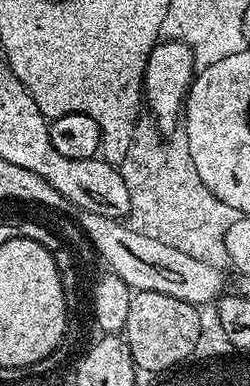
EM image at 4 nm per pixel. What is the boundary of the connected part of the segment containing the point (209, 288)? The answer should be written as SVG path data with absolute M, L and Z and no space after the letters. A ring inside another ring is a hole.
M79 210L75 213L80 228L92 248L108 263L107 271L113 276L122 278L136 292L157 292L170 294L187 304L203 306L225 295L225 273L206 261L194 258L158 238L150 238L139 227L131 228L123 219L115 220L106 214L90 214L90 210Z

